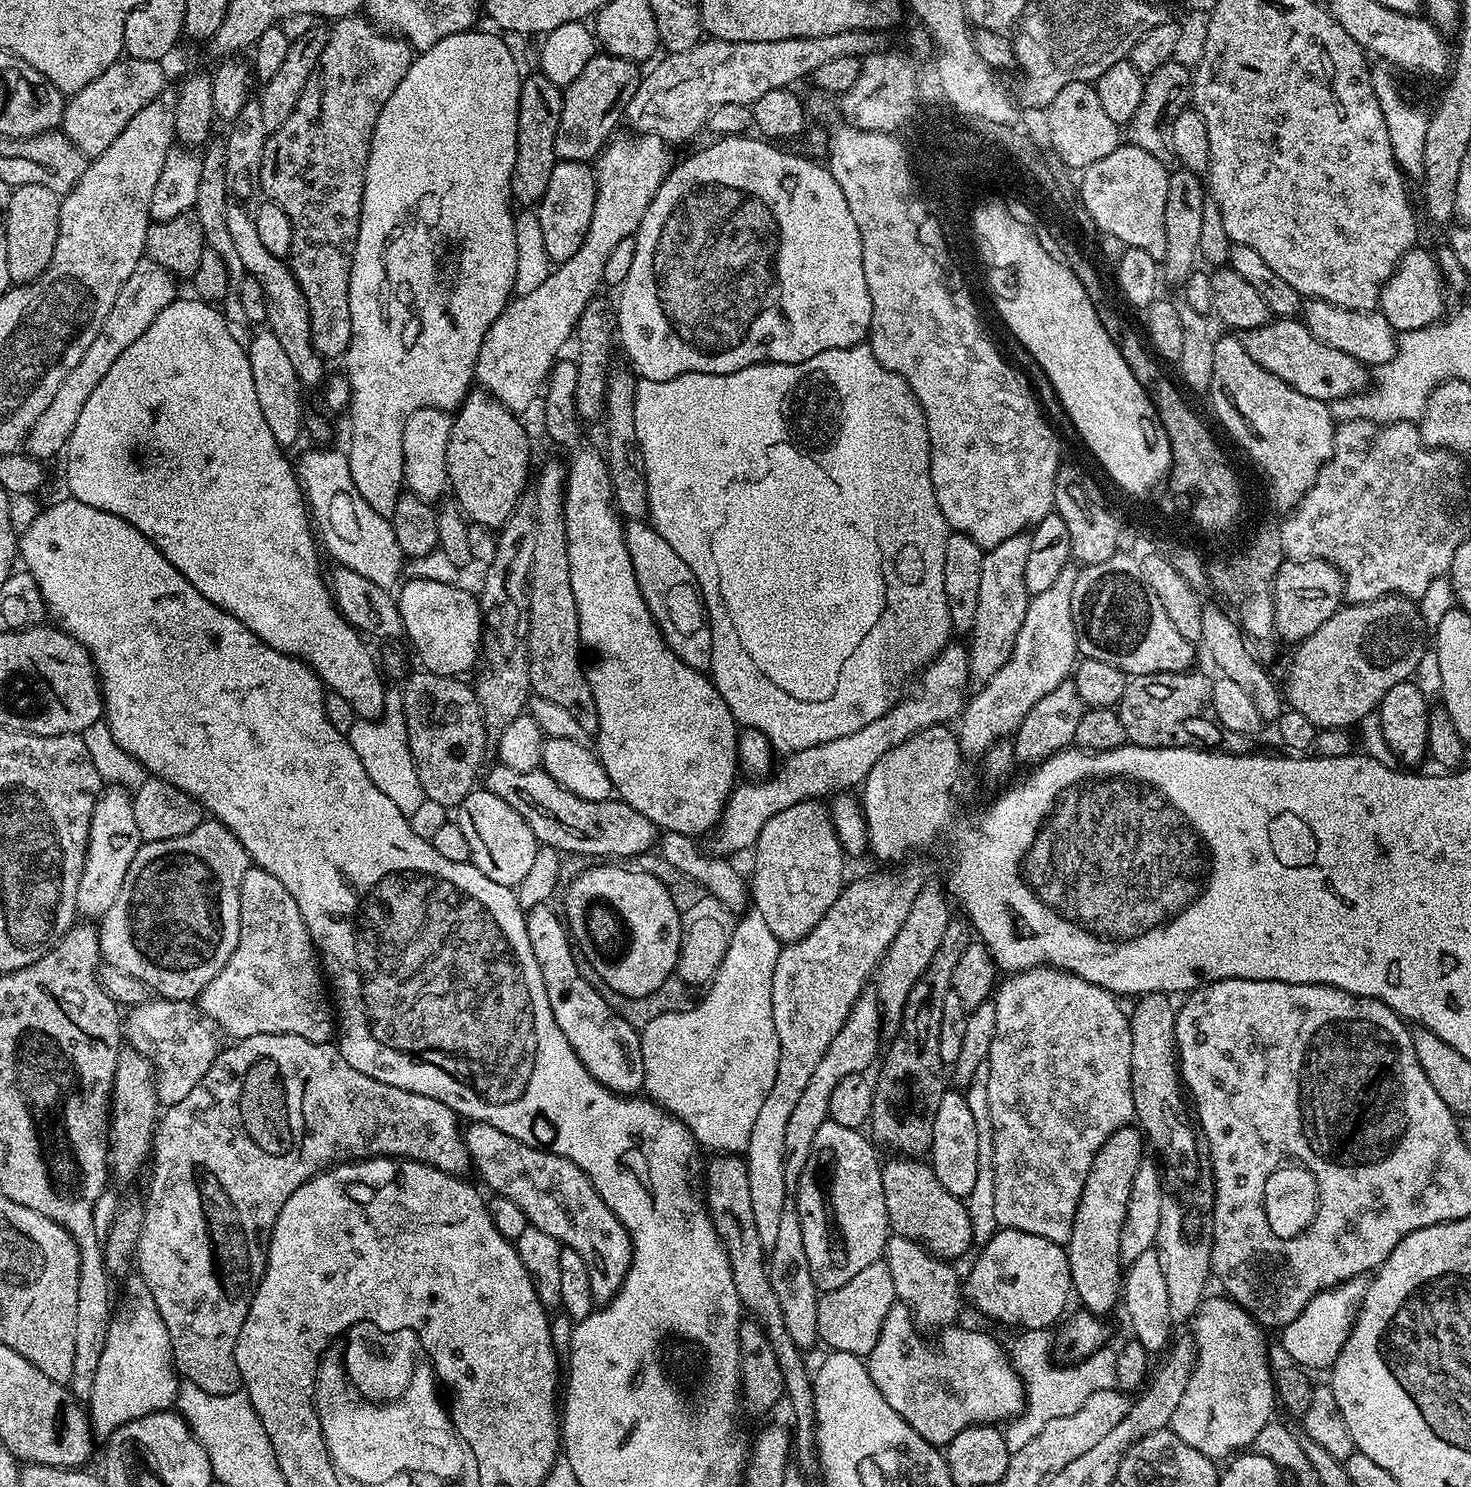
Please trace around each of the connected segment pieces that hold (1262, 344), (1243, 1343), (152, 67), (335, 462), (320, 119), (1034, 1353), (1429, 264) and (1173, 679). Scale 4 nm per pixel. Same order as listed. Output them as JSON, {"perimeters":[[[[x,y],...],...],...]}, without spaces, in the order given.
{"perimeters":[[[[1272,318],[1262,326],[1247,329],[1239,339],[1246,354],[1250,354],[1262,370],[1270,370],[1270,374],[1282,378],[1282,382],[1306,394],[1306,398],[1325,402],[1341,400],[1357,395],[1369,385],[1370,372],[1365,365],[1350,354],[1342,354],[1342,350],[1334,350],[1334,346],[1326,346],[1326,342],[1318,342],[1299,319]]],[[[1219,1295],[1205,1298],[1191,1321],[1190,1335],[1196,1342],[1196,1364],[1170,1425],[1170,1431],[1182,1438],[1186,1446],[1194,1446],[1198,1454],[1206,1454],[1206,1458],[1213,1462],[1227,1461],[1233,1454],[1247,1449],[1244,1448],[1247,1444],[1248,1447],[1255,1445],[1260,1431],[1273,1423],[1272,1411],[1278,1408],[1274,1368],[1268,1365],[1268,1344],[1264,1341],[1265,1329],[1235,1300]]],[[[121,58],[94,78],[82,90],[71,93],[64,106],[62,131],[64,136],[86,158],[95,158],[126,130],[126,122],[142,110],[142,106],[149,104],[160,93],[165,91],[164,67],[159,60],[133,60]]],[[[324,446],[317,448],[320,448],[317,452],[302,453],[294,467],[323,551],[325,548],[339,567],[354,570],[383,588],[395,589],[401,579],[400,571],[403,568],[405,571],[406,557],[398,546],[398,538],[394,538],[391,519],[370,510],[366,498],[358,494],[358,486],[354,486],[354,478],[350,478],[348,458],[343,451],[335,452]]],[[[363,15],[343,16],[328,28],[328,41],[320,55],[318,71],[302,90],[290,118],[264,142],[260,192],[282,206],[286,218],[290,218],[292,245],[287,259],[310,310],[312,345],[316,353],[325,358],[343,357],[350,346],[350,270],[360,229],[364,171],[378,114],[382,114],[382,106],[390,102],[390,94],[398,90],[398,82],[406,78],[406,70],[410,70],[413,59],[414,50],[407,40],[381,32]]],[[[1024,1330],[1013,1338],[1012,1348],[1010,1344],[1012,1365],[1015,1366],[1020,1380],[1024,1383],[1025,1402],[1020,1415],[1007,1421],[1006,1427],[1003,1429],[1006,1446],[1013,1453],[1022,1450],[1022,1446],[1026,1446],[1026,1442],[1030,1442],[1030,1438],[1034,1438],[1038,1434],[1038,1430],[1042,1430],[1042,1426],[1046,1426],[1046,1422],[1054,1422],[1054,1418],[1066,1418],[1066,1414],[1074,1414],[1078,1410],[1078,1406],[1082,1406],[1092,1394],[1098,1394],[1098,1390],[1116,1388],[1117,1349],[1115,1347],[1102,1347],[1094,1355],[1085,1356],[1079,1362],[1072,1362],[1076,1364],[1055,1364],[1052,1361],[1052,1334],[1048,1330]]],[[[1413,246],[1409,252],[1404,253],[1396,269],[1392,271],[1382,287],[1380,287],[1380,303],[1378,310],[1395,328],[1397,333],[1429,328],[1437,323],[1443,315],[1442,312],[1442,281],[1440,272],[1436,266],[1435,257],[1427,248]]],[[[1197,670],[1187,672],[1159,672],[1142,674],[1125,679],[1122,698],[1118,705],[1120,721],[1128,735],[1127,743],[1137,744],[1143,748],[1198,748],[1215,750],[1229,756],[1247,756],[1253,751],[1252,736],[1243,736],[1234,730],[1226,730],[1214,710],[1212,701],[1213,677],[1203,676]]]]}

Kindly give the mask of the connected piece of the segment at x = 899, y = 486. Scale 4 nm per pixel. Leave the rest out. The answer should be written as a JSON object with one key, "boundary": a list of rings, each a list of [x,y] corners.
{"boundary":[[[867,343],[855,344],[849,348],[826,350],[822,354],[814,354],[814,358],[806,358],[806,362],[797,364],[755,364],[730,374],[706,374],[705,372],[687,372],[678,378],[670,378],[666,382],[654,382],[641,379],[636,385],[636,401],[634,402],[634,430],[642,450],[644,459],[644,473],[648,487],[648,516],[652,527],[670,542],[670,547],[678,553],[678,558],[690,566],[694,578],[700,587],[700,594],[704,598],[704,607],[712,626],[712,667],[710,679],[716,685],[718,694],[730,706],[730,714],[737,725],[753,728],[762,733],[772,743],[777,753],[787,754],[806,750],[810,746],[818,746],[822,742],[834,742],[834,738],[846,738],[846,734],[854,734],[862,730],[862,726],[870,726],[878,718],[889,712],[896,705],[905,691],[906,685],[923,669],[925,664],[936,659],[937,654],[949,643],[954,629],[950,622],[950,610],[946,606],[946,582],[942,578],[942,566],[946,562],[946,542],[950,529],[942,510],[938,506],[938,498],[934,494],[934,486],[930,478],[930,442],[928,441],[928,427],[924,421],[924,411],[918,398],[910,390],[906,381],[886,370],[878,358],[874,358],[871,347]]]}

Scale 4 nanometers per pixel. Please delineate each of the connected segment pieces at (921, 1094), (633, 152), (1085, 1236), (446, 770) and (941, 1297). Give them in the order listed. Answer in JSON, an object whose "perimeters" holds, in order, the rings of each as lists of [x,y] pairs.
{"perimeters":[[[[949,919],[946,934],[942,934],[942,942],[939,943],[938,950],[934,950],[934,958],[930,958],[930,966],[926,966],[922,978],[914,982],[906,998],[900,1027],[891,1037],[893,1040],[888,1053],[887,1048],[883,1053],[882,1063],[879,1065],[880,1077],[875,1077],[874,1080],[871,1139],[881,1149],[889,1148],[892,1151],[889,1153],[899,1154],[904,1158],[920,1158],[931,1149],[934,1114],[946,1091],[944,1080],[940,1077],[940,1071],[945,1071],[946,1066],[942,1062],[942,1054],[938,1054],[942,1002],[946,1002],[946,994],[952,991],[954,966],[958,966],[962,950],[966,950],[966,946],[974,940],[974,932],[967,919],[959,919]]],[[[632,134],[629,140],[613,139],[594,164],[596,173],[594,214],[590,218],[590,230],[586,230],[586,238],[578,254],[574,254],[574,258],[570,258],[564,264],[555,265],[536,290],[509,300],[502,314],[498,314],[498,318],[490,326],[490,330],[486,330],[486,338],[482,338],[482,346],[478,350],[474,380],[483,391],[489,392],[495,400],[502,402],[512,412],[524,414],[535,400],[537,403],[545,387],[545,380],[561,355],[560,347],[568,339],[569,341],[573,339],[580,315],[599,293],[596,291],[602,288],[604,263],[606,257],[610,255],[610,250],[615,250],[618,242],[622,242],[622,238],[635,237],[654,194],[658,194],[665,176],[672,173],[674,159],[672,160],[671,150],[673,149],[667,141],[654,135]]],[[[1139,1127],[1120,1128],[1110,1136],[1098,1150],[1090,1170],[1086,1174],[1086,1186],[1082,1186],[1082,1198],[1078,1202],[1078,1210],[1074,1214],[1074,1226],[1070,1230],[1070,1238],[1066,1245],[1070,1278],[1075,1299],[1080,1299],[1085,1309],[1102,1318],[1112,1307],[1117,1307],[1122,1294],[1122,1222],[1126,1218],[1126,1206],[1130,1202],[1130,1190],[1134,1186],[1134,1174],[1138,1174],[1138,1166],[1146,1158],[1146,1140]]],[[[417,670],[412,677],[410,676],[403,681],[405,684],[402,732],[408,737],[408,749],[418,770],[418,782],[424,791],[425,800],[433,800],[438,802],[438,806],[455,810],[477,787],[478,777],[482,772],[480,763],[484,760],[484,747],[490,739],[484,727],[484,712],[476,697],[475,687],[471,683],[463,684],[463,679],[423,670]]],[[[893,1235],[888,1241],[886,1259],[890,1275],[894,1277],[894,1290],[897,1297],[912,1310],[912,1319],[921,1329],[943,1330],[955,1325],[960,1316],[962,1304],[962,1280],[956,1277],[951,1263],[933,1256],[917,1240],[907,1240],[905,1236]]]]}

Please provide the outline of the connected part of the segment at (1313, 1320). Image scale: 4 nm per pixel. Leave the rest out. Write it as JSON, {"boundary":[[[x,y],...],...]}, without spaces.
{"boundary":[[[1357,1278],[1348,1280],[1345,1284],[1337,1284],[1335,1288],[1329,1288],[1310,1298],[1310,1302],[1306,1302],[1306,1310],[1302,1310],[1294,1322],[1282,1329],[1287,1359],[1305,1370],[1331,1369],[1350,1334],[1352,1323],[1356,1321],[1360,1303],[1364,1300],[1365,1287],[1365,1281]]]}

